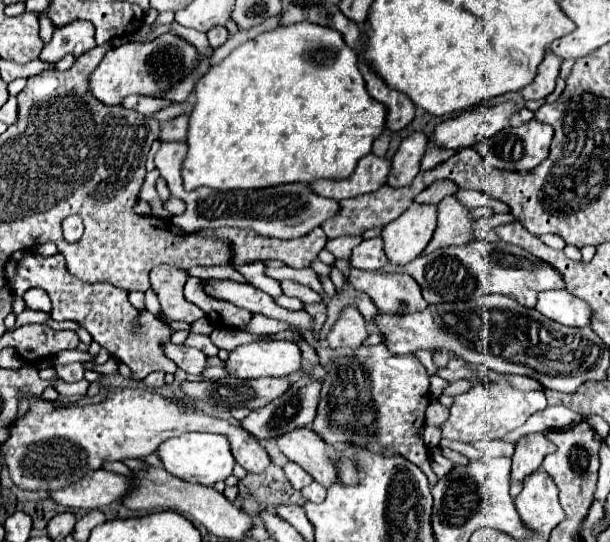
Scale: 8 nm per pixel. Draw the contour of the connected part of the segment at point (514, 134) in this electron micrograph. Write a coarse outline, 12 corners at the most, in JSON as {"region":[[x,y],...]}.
{"region":[[531,120],[479,142],[491,168],[525,172],[549,154],[553,128]]}

